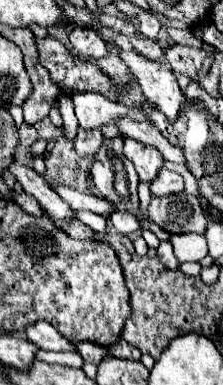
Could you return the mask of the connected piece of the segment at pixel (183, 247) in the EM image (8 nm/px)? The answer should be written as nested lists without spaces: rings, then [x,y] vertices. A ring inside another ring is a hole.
[[[175,233],[171,235],[171,243],[179,263],[183,261],[201,261],[207,255],[205,235],[199,233]]]

